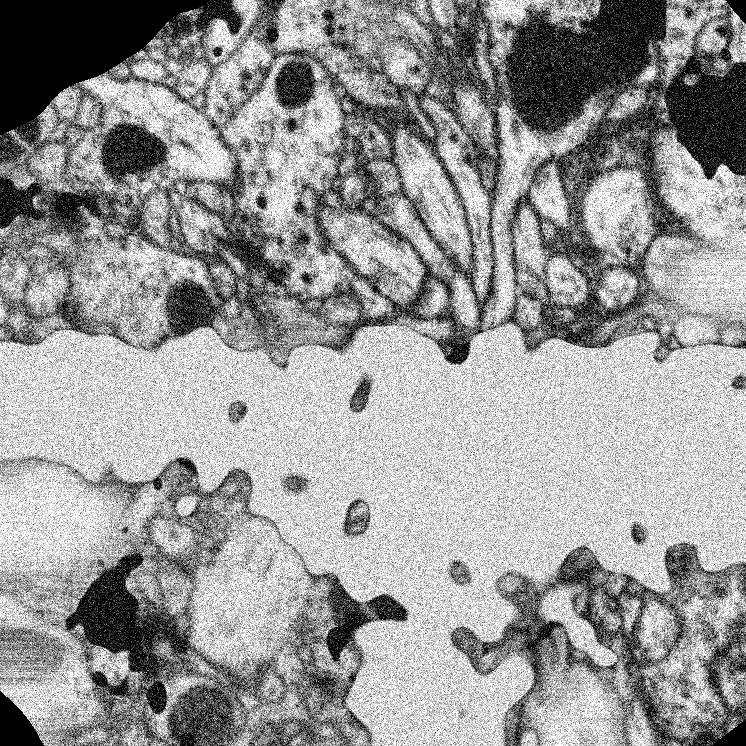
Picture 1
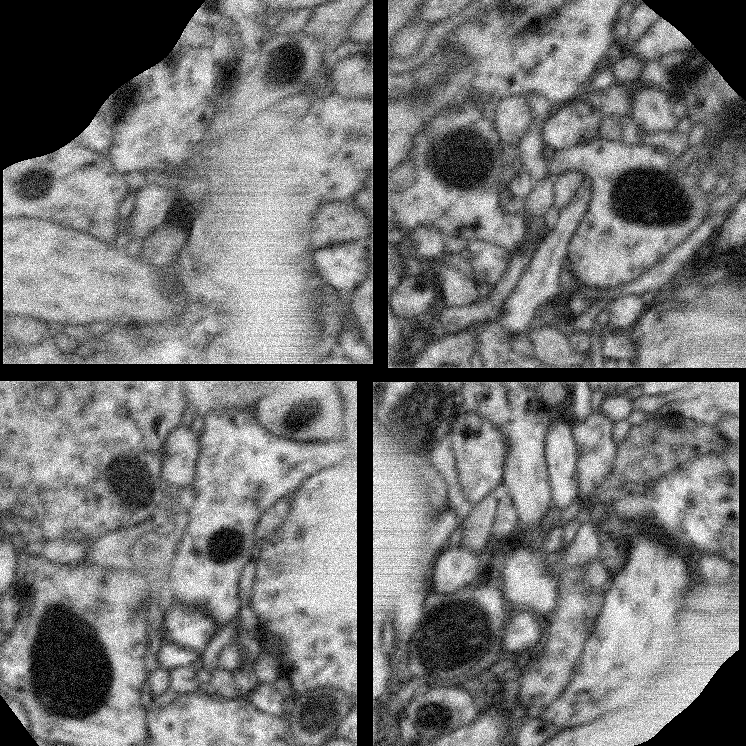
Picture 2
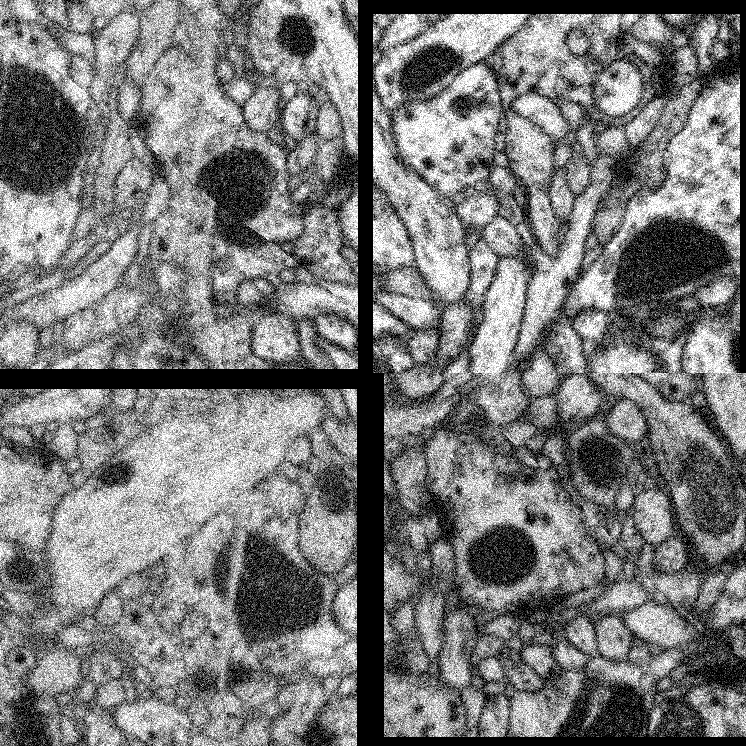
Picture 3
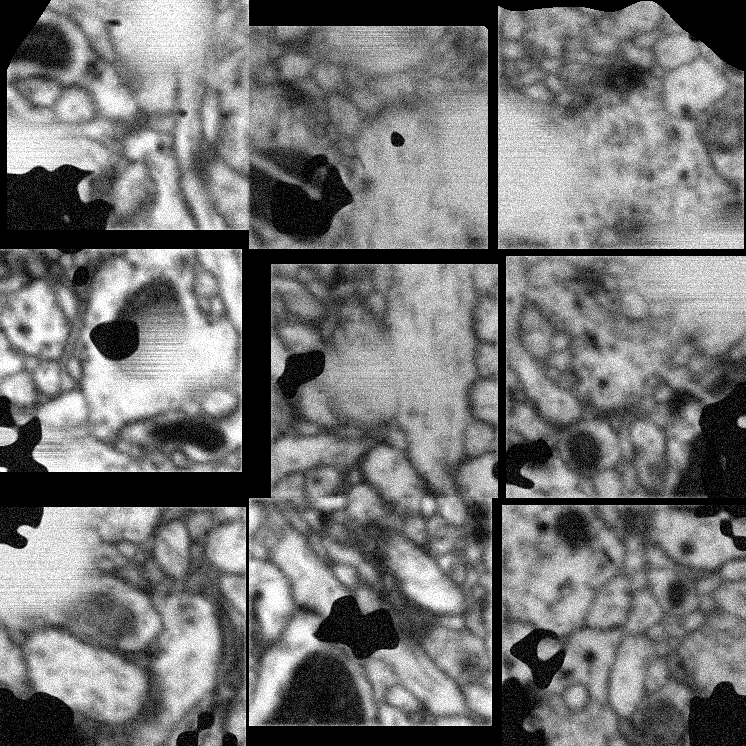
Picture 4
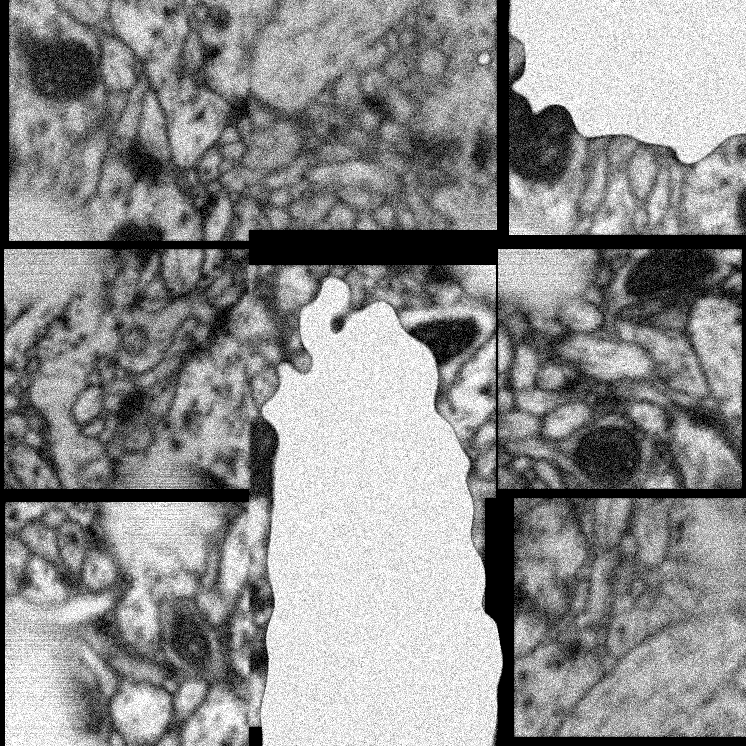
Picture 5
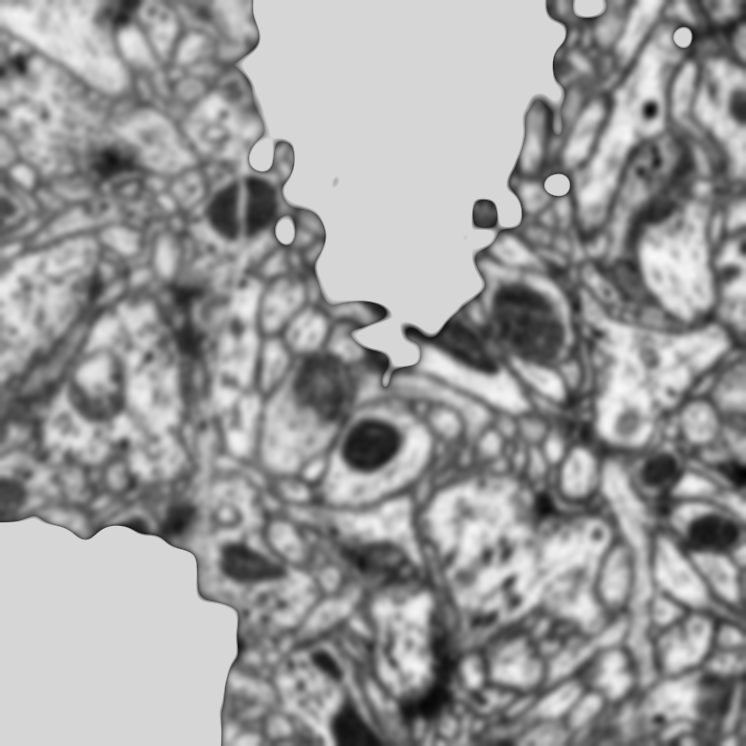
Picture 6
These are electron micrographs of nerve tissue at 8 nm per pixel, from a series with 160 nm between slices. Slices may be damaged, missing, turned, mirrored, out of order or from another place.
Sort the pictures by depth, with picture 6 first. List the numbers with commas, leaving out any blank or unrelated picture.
6, 2, 5, 3, 1, 4

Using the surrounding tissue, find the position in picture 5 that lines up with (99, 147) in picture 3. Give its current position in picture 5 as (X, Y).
(609, 145)

